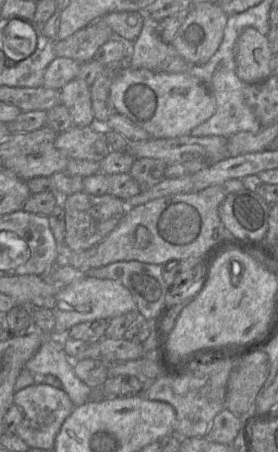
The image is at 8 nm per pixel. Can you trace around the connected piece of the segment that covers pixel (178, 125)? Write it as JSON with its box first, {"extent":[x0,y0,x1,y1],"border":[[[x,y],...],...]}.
{"extent":[109,66,216,139],"border":[[[124,66],[117,72],[110,89],[109,97],[117,113],[149,133],[153,139],[175,138],[190,135],[191,131],[210,119],[216,111],[216,101],[205,85],[196,77],[186,73],[163,73]]]}

